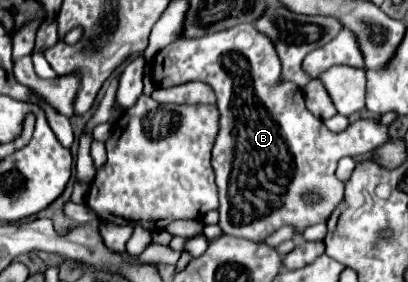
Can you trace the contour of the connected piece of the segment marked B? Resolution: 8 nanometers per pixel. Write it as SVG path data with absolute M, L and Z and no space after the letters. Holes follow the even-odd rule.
M236 25L220 33L204 35L200 39L180 39L170 43L154 57L154 83L158 87L180 85L182 81L204 81L218 97L220 109L220 133L212 149L212 167L216 171L216 185L220 191L220 229L226 235L242 237L254 243L262 243L276 229L290 225L296 233L304 233L306 227L324 223L344 199L344 185L336 179L334 167L340 157L362 157L368 151L388 141L388 127L380 121L360 119L348 125L342 133L332 133L324 123L314 117L306 105L302 89L294 83L278 83L280 59L272 41L262 35L254 25ZM304 193L320 193L322 199L314 205L304 203Z

